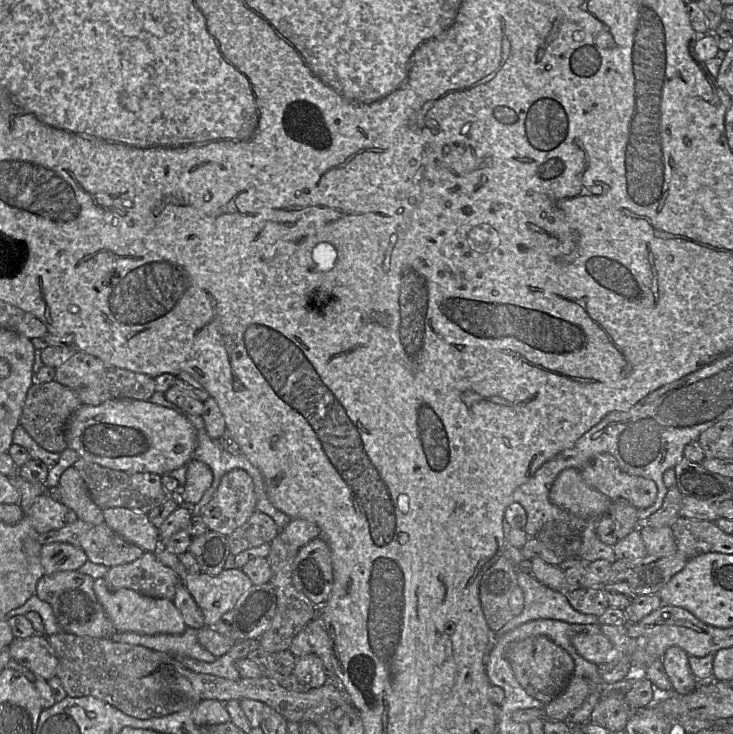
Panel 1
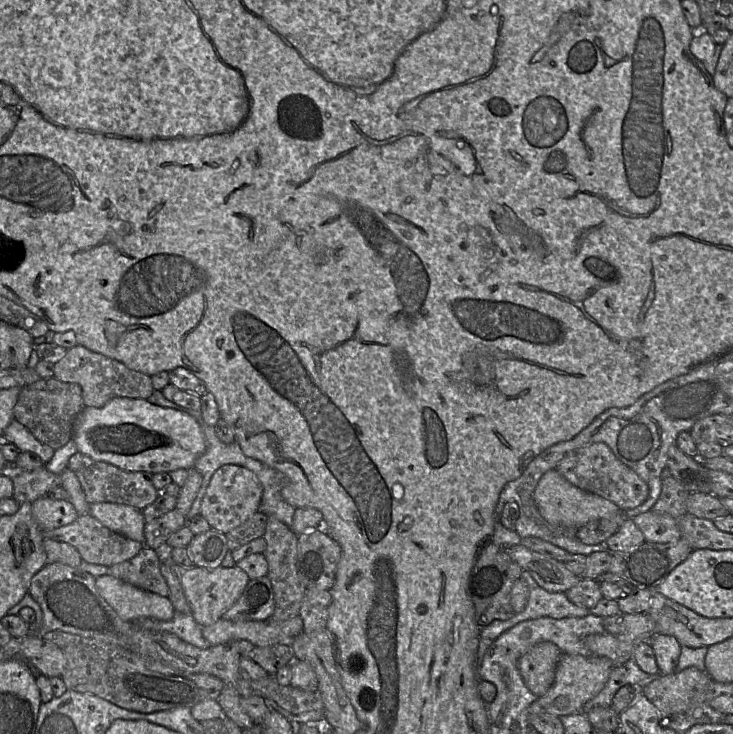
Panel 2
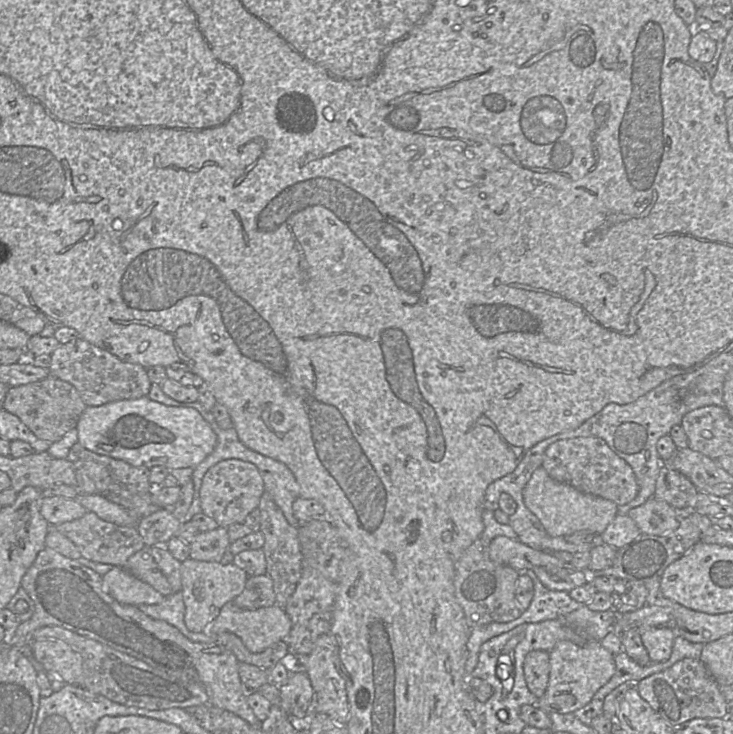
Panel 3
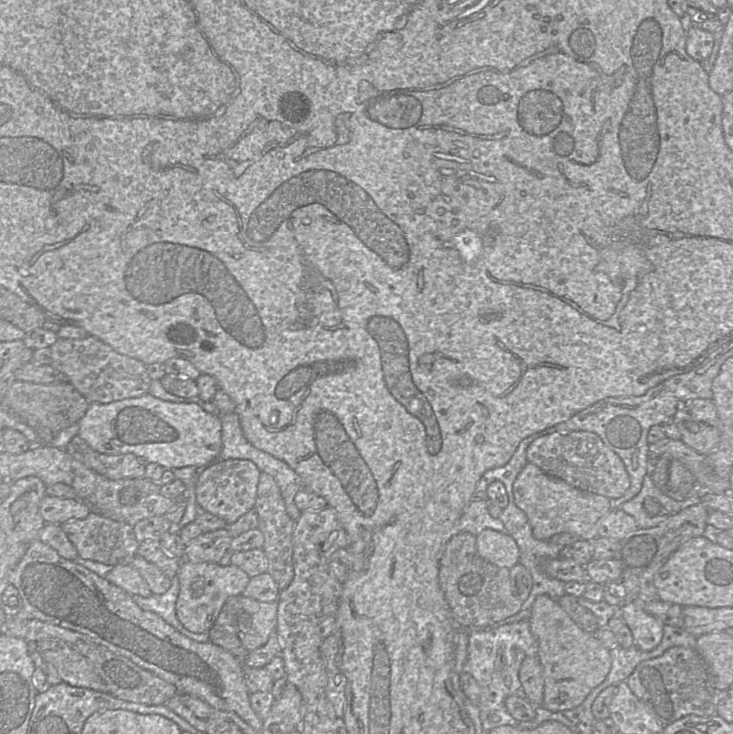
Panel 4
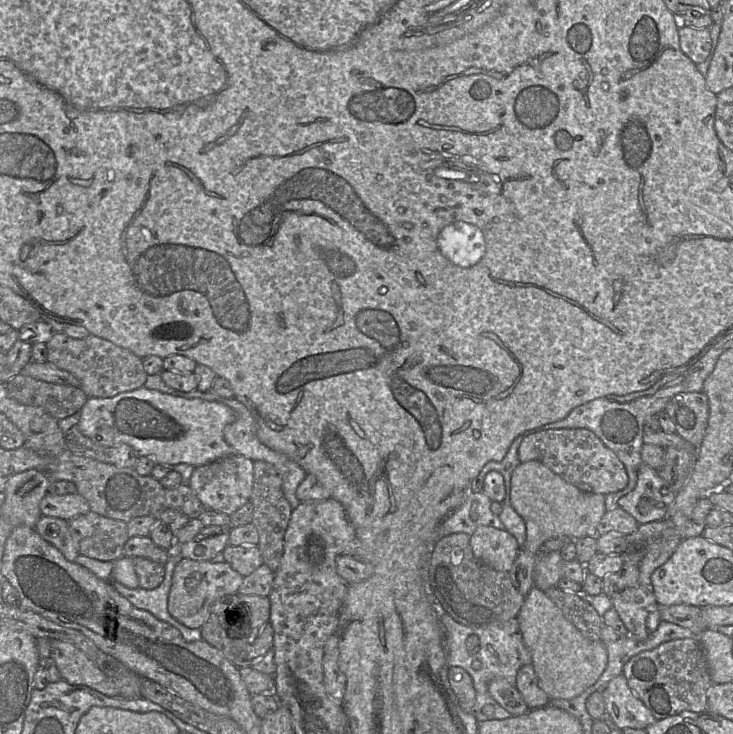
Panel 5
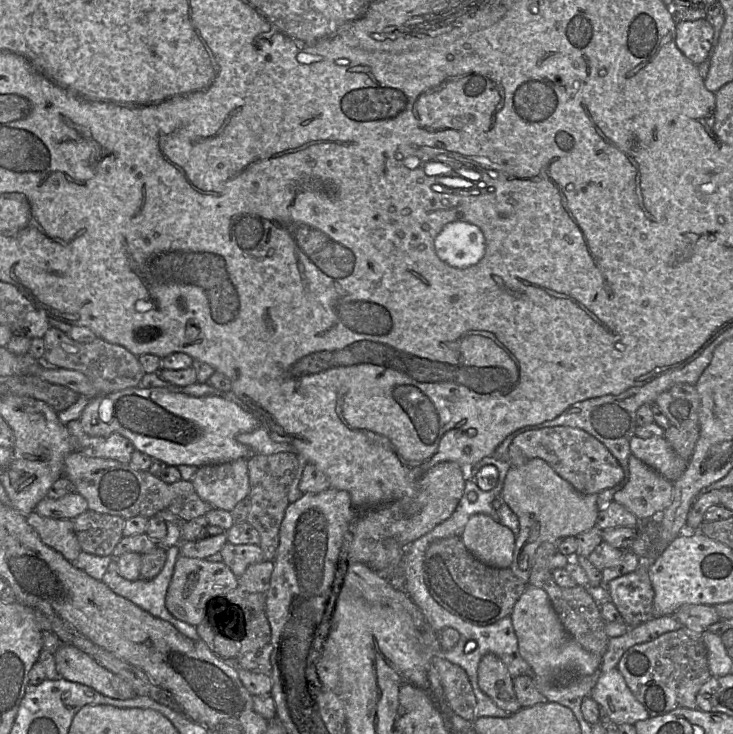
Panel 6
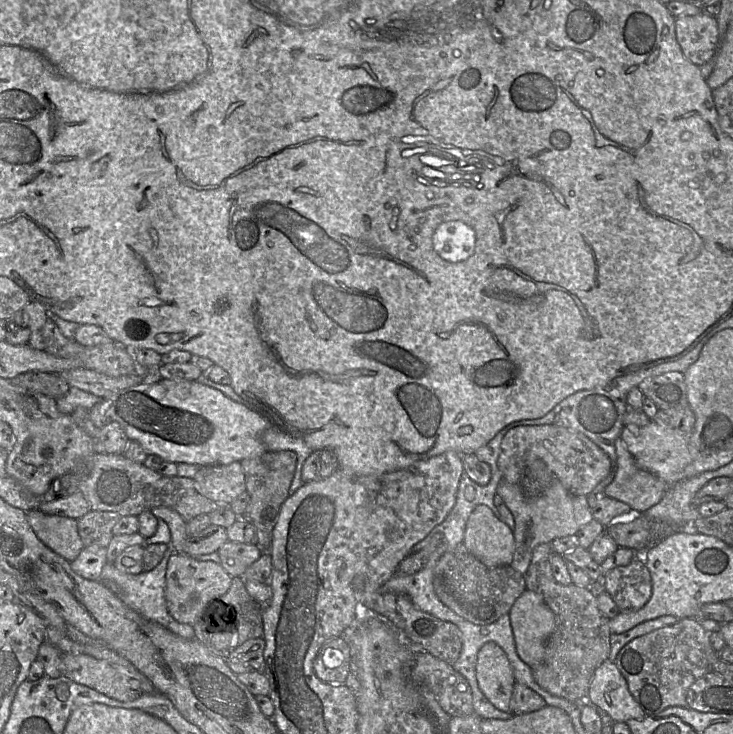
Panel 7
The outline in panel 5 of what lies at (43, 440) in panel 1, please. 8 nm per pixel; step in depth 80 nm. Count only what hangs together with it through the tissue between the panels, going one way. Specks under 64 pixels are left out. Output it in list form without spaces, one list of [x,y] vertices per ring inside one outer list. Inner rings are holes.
[[[22,373],[5,386],[20,404],[39,407],[58,421],[78,413],[88,400],[79,387],[48,383]]]

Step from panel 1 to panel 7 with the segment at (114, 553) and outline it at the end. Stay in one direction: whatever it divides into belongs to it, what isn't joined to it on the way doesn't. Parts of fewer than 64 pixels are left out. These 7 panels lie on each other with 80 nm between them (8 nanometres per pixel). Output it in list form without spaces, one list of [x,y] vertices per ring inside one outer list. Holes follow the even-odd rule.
[[[90,510],[77,519],[78,533],[84,547],[98,544],[107,548],[114,537],[112,529],[121,517],[116,512]]]

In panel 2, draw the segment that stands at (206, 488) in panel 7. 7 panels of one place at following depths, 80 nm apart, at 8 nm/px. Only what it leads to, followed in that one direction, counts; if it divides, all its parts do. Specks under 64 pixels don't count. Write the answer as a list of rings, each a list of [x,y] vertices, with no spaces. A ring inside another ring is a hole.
[[[235,464],[223,465],[211,477],[200,514],[207,520],[211,529],[226,535],[259,511],[262,493],[263,487],[251,470]]]

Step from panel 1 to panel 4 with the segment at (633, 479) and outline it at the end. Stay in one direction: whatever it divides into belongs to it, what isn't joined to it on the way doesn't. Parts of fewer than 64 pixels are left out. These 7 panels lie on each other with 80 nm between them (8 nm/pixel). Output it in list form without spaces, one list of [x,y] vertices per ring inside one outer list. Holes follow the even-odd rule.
[[[553,432],[540,436],[528,446],[526,458],[550,476],[562,479],[582,491],[609,499],[622,497],[630,487],[630,478],[623,461],[594,432]]]

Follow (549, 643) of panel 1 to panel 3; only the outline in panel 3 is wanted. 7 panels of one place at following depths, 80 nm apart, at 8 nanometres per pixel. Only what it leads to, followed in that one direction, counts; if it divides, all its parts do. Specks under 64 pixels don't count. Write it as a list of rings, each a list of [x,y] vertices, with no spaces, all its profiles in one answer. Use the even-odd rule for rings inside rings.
[[[533,650],[524,660],[523,671],[529,690],[539,699],[547,689],[550,673],[550,653],[546,650]]]

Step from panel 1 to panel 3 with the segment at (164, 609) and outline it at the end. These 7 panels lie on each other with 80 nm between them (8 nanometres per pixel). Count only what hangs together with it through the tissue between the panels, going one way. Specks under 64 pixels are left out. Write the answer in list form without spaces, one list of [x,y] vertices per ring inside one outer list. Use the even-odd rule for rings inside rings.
[[[113,567],[112,570],[102,576],[102,580],[106,592],[123,604],[155,605],[161,603],[165,598],[123,567]]]

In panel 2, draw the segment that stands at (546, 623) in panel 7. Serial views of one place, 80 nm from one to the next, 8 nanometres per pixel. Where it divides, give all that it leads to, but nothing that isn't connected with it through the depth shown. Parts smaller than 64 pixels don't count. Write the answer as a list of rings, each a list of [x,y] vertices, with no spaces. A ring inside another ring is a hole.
[[[562,654],[559,659],[553,685],[548,692],[527,709],[530,714],[552,714],[557,717],[582,712],[582,708],[594,698],[607,683],[614,668],[611,659],[600,656]]]

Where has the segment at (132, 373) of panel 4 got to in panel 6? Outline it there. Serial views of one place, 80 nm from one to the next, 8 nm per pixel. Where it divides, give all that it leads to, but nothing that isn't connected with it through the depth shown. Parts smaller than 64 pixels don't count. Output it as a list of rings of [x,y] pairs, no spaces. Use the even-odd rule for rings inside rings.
[[[51,326],[44,336],[44,341],[45,353],[42,360],[46,365],[83,373],[99,394],[111,394],[127,388],[138,387],[146,374],[139,357],[123,346],[111,344],[101,338],[96,338],[88,343],[80,343]]]

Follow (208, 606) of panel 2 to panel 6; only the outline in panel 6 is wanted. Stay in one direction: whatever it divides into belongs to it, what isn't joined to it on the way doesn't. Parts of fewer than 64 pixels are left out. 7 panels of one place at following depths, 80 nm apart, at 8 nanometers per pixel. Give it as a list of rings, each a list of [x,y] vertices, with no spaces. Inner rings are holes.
[[[179,555],[167,589],[165,605],[174,618],[196,627],[204,620],[205,607],[210,599],[223,596],[238,586],[238,578],[223,561],[210,562]]]

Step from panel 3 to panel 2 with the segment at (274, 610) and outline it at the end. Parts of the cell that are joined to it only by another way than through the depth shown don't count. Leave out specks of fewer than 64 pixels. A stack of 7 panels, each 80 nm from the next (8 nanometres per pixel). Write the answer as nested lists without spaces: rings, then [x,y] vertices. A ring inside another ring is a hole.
[[[299,616],[285,621],[229,621],[220,618],[215,623],[202,627],[203,637],[211,646],[245,640],[258,647],[290,642],[303,632]]]

